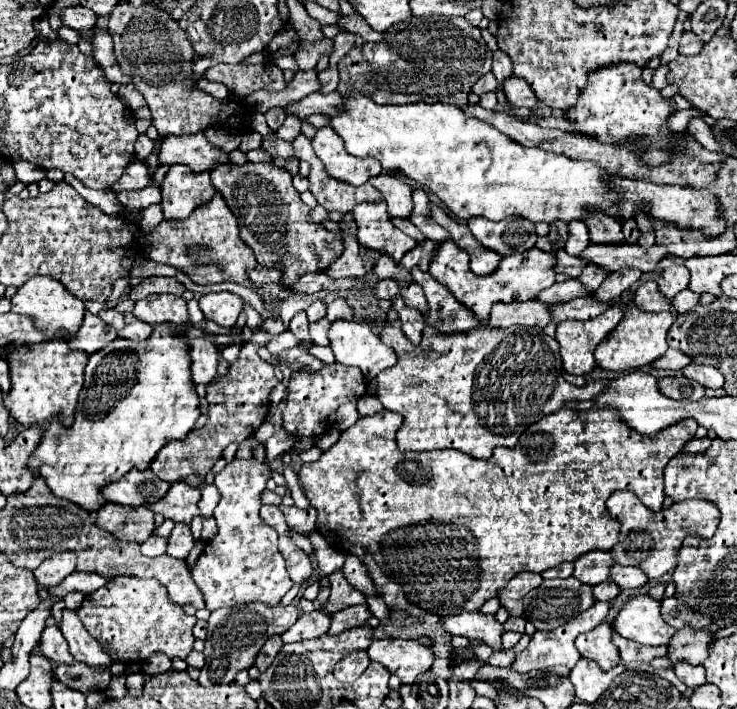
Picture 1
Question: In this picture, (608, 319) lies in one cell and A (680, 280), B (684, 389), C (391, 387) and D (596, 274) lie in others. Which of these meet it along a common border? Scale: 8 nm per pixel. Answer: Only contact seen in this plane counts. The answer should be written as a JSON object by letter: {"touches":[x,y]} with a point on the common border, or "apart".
{"A":"apart","B":"apart","C":{"touches":[559,351]},"D":"apart"}

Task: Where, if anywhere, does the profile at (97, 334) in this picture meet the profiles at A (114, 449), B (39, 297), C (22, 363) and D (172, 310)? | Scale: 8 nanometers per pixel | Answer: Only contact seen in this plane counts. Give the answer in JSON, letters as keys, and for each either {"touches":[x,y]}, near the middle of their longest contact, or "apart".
{"A":{"touches":[104,346]},"B":{"touches":[79,327]},"C":{"touches":[78,349]},"D":"apart"}

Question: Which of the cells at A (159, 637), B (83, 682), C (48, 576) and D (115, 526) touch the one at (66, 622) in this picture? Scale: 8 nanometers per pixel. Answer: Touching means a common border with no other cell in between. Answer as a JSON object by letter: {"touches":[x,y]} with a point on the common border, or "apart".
{"A":{"touches":[93,637]},"B":{"touches":[90,666]},"C":"apart","D":"apart"}

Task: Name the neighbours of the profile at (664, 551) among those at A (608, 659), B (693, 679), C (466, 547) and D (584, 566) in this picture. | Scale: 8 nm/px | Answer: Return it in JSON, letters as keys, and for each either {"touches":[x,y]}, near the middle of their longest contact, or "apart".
{"A":"apart","B":"apart","C":{"touches":[619,520]},"D":{"touches":[612,556]}}

